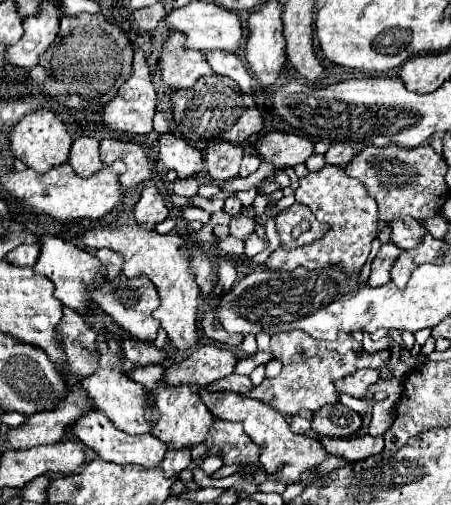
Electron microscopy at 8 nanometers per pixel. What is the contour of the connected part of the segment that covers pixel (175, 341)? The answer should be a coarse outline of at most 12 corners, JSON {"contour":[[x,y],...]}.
{"contour":[[145,225],[81,231],[87,247],[149,277],[171,349],[199,347],[199,285],[177,233]]}

